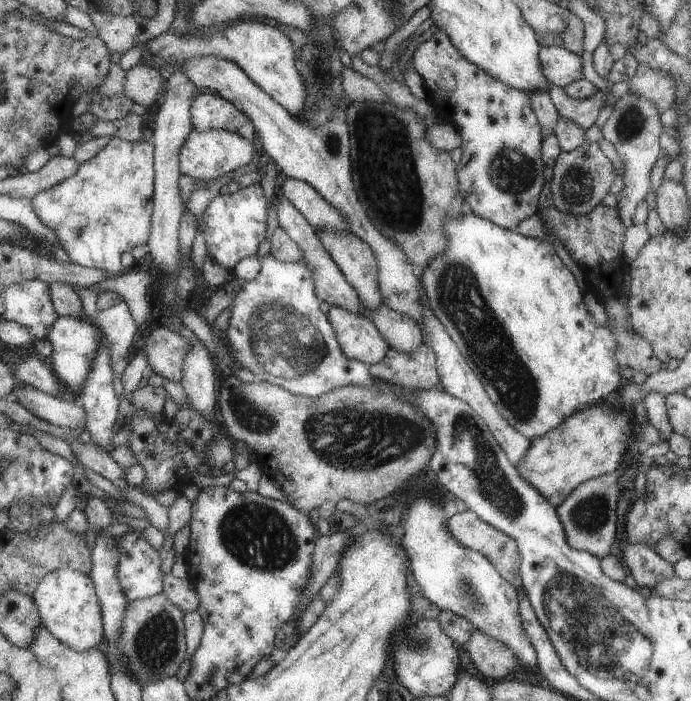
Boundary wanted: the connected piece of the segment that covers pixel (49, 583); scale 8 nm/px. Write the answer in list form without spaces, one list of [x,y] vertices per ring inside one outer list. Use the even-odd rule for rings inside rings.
[[[69,567],[53,569],[37,585],[31,597],[39,611],[41,627],[45,627],[55,638],[65,643],[65,646],[77,652],[97,648],[104,630],[101,630],[99,596],[92,578],[81,571],[73,572]]]

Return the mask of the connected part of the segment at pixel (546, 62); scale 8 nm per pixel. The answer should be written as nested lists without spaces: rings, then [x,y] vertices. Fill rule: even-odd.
[[[551,45],[540,49],[539,59],[550,84],[564,87],[582,78],[581,57],[574,52]]]

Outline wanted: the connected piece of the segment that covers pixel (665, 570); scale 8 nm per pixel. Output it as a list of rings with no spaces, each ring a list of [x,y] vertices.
[[[631,544],[623,548],[621,560],[629,569],[635,583],[640,588],[652,590],[653,586],[657,586],[655,582],[661,578],[675,577],[673,566],[669,562],[665,562],[652,548],[645,544]]]

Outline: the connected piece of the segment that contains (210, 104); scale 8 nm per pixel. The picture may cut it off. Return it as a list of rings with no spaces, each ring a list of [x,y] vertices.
[[[197,93],[189,112],[192,128],[195,130],[228,130],[248,139],[249,142],[253,142],[255,138],[256,127],[253,126],[252,119],[217,93]]]

